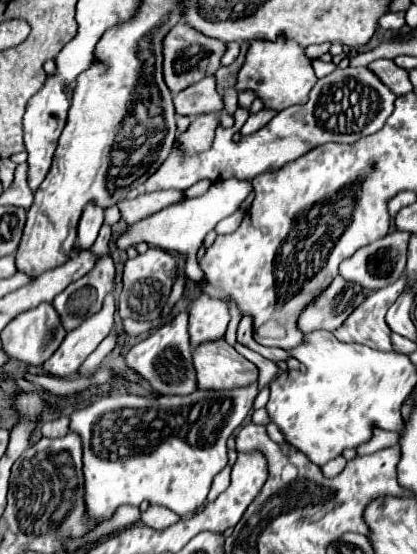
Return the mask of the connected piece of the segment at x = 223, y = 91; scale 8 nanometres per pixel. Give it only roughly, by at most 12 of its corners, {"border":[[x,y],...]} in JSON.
{"border":[[248,42],[241,44],[240,54],[230,66],[215,73],[217,91],[231,115],[238,107],[234,86],[237,73],[245,60]]}

